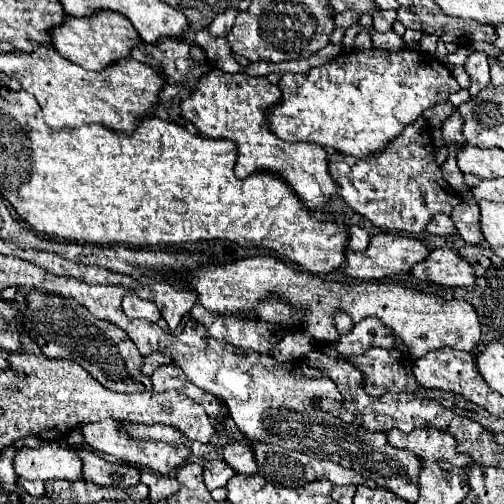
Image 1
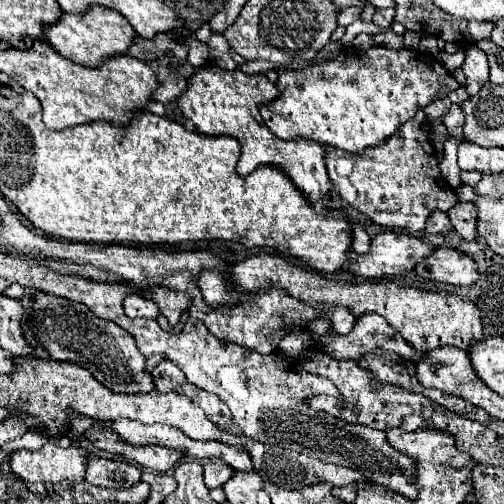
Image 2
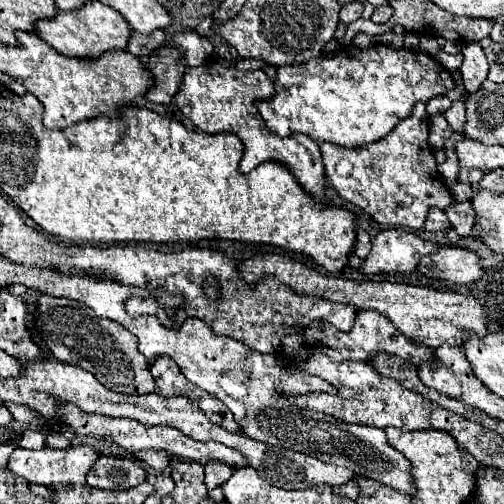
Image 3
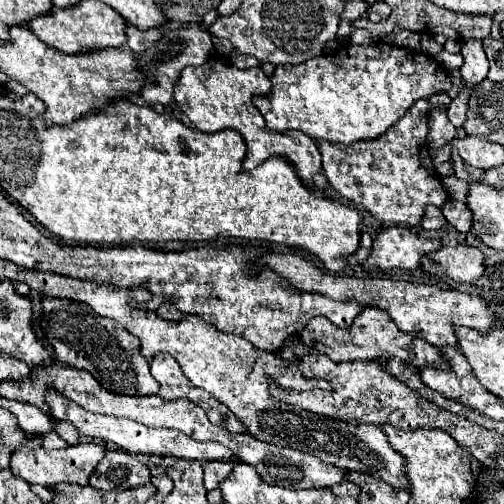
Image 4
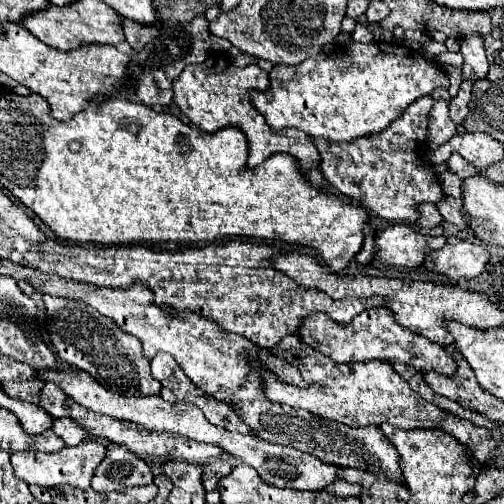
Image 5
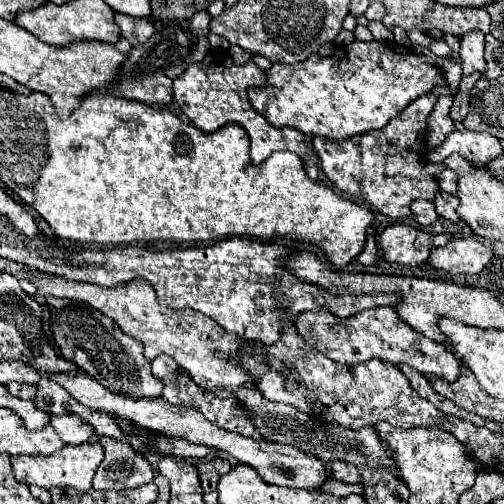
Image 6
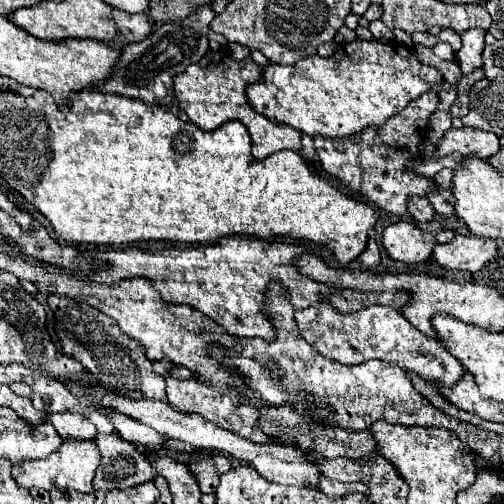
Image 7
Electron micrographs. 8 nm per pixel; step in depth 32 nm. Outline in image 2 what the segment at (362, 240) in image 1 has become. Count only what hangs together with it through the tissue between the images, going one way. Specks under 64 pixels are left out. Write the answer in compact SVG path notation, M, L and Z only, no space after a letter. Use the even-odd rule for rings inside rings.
M352 230L352 250L356 254L364 254L368 252L368 246L370 246L370 236L366 234L366 230Z

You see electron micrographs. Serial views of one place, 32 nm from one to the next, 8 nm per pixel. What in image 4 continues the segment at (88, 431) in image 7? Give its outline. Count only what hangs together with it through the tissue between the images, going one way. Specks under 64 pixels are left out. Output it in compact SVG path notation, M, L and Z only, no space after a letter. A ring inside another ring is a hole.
M56 422L54 430L56 430L68 444L78 444L80 434L76 434L76 428L72 428L72 424L68 424L68 422Z

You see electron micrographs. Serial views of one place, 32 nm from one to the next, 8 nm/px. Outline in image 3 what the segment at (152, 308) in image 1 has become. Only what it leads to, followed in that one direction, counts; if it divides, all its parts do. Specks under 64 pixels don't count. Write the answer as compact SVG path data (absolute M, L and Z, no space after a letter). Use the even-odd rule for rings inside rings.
M130 297L126 301L126 311L132 316L139 315L156 315L158 311L158 303L154 298L141 299L138 297Z

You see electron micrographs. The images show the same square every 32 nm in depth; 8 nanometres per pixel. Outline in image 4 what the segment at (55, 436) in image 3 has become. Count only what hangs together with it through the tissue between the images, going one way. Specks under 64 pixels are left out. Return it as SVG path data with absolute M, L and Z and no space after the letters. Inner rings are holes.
M52 430L48 434L44 434L44 440L42 440L42 448L48 448L48 450L58 450L58 448L66 448L68 444Z

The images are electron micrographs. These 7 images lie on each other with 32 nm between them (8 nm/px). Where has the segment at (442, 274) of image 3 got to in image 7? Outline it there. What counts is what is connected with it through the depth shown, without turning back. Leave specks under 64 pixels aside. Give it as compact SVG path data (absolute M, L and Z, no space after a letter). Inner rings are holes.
M458 234L448 244L436 244L432 248L432 262L454 272L478 272L486 262L496 256L496 240L462 236Z

